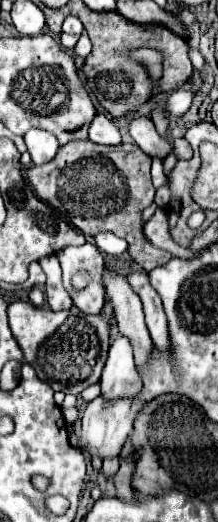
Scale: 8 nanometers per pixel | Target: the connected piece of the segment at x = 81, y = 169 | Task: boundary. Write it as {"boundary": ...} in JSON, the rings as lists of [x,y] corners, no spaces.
{"boundary":[[[69,142],[61,146],[57,156],[43,164],[25,170],[27,182],[39,200],[57,210],[71,212],[71,224],[87,236],[99,232],[113,232],[129,242],[129,256],[147,272],[171,260],[171,254],[157,250],[141,236],[141,212],[153,202],[155,188],[151,184],[151,158],[147,158],[135,144],[99,146],[93,142]]]}

